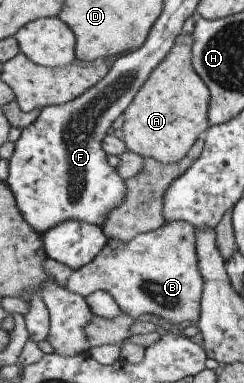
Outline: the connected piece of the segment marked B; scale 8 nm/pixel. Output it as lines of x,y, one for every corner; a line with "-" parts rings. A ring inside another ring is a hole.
183,220
163,222
156,230
140,233
127,241
112,239
88,264
72,271
66,279
65,289
88,296
94,291
107,291
118,305
122,315
131,319
140,314
152,314
160,324
177,324
180,327
195,325
200,320
201,282
195,258
193,226

